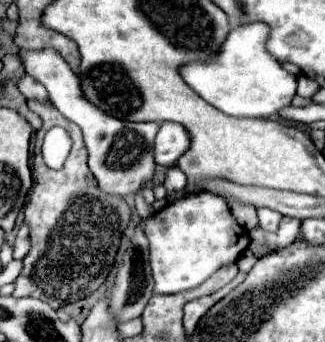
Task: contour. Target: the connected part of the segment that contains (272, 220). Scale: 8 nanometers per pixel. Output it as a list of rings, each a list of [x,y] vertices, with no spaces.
[[[258,208],[258,218],[260,218],[260,228],[268,230],[268,232],[276,232],[280,226],[280,220],[284,218],[280,212],[276,210],[268,210],[268,208]]]

